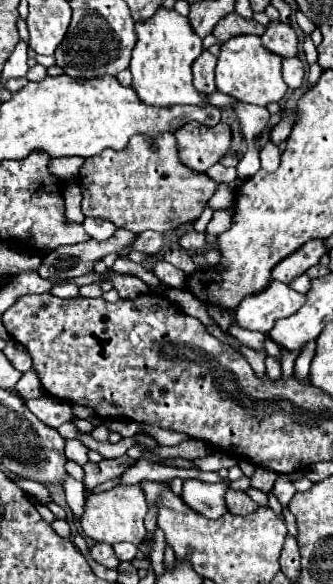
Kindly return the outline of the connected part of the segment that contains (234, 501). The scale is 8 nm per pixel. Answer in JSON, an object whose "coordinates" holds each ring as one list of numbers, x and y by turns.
{"coordinates":[[229,491,227,493,227,507,233,515,249,515,257,511,257,503,245,491]]}

